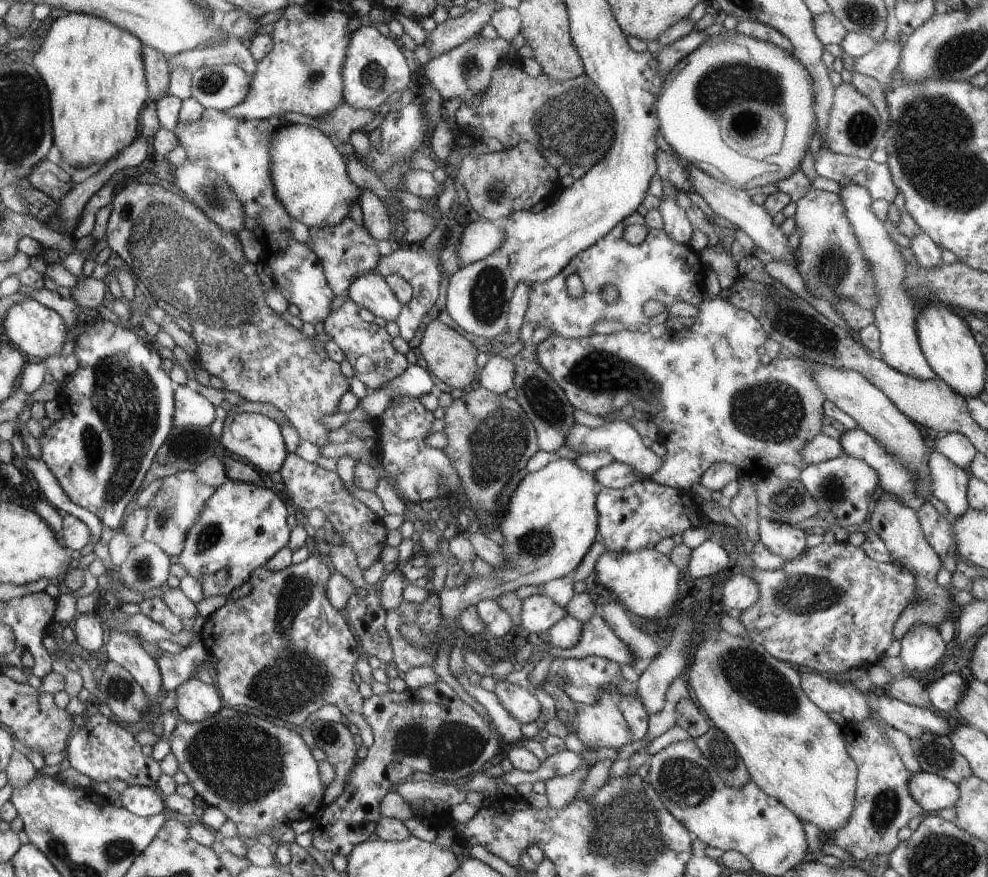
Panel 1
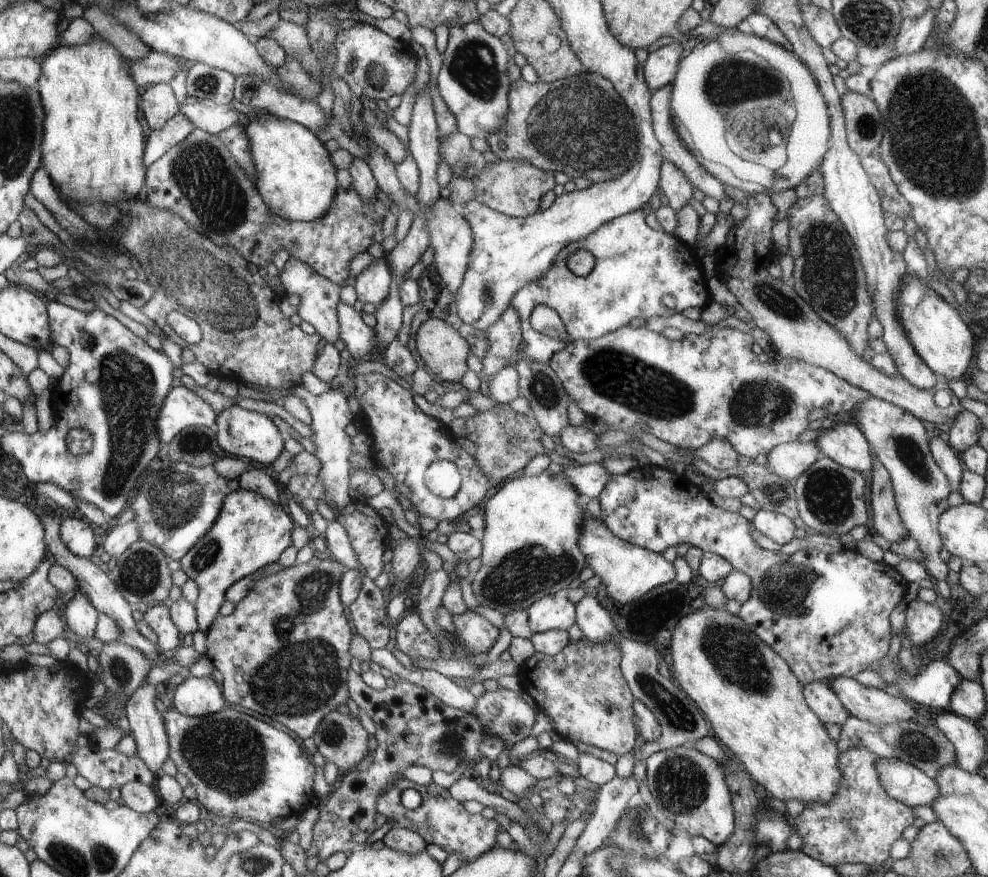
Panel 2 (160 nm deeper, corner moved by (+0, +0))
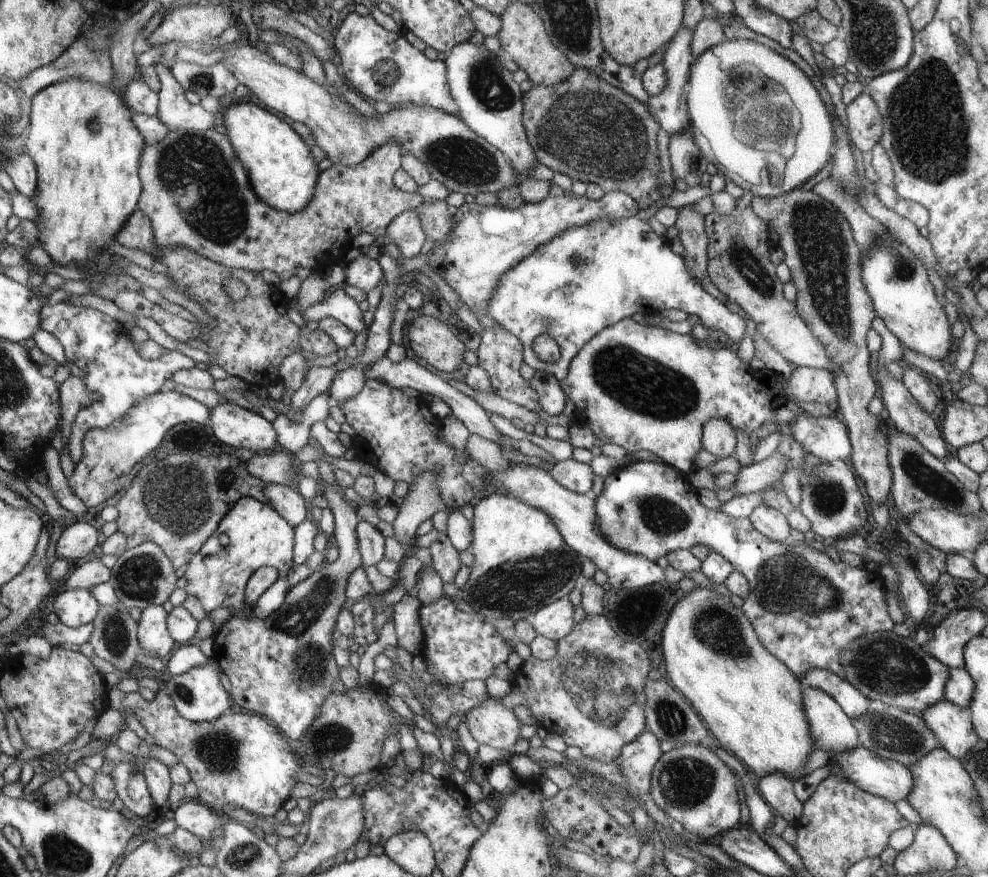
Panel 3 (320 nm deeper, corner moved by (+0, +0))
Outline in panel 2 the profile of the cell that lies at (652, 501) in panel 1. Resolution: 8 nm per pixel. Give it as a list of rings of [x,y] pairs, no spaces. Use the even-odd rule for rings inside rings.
[[[641,463],[630,472],[621,475],[610,475],[605,487],[598,496],[600,498],[600,508],[604,524],[619,539],[633,544],[637,547],[649,550],[650,552],[663,554],[664,550],[669,546],[688,545],[696,547],[704,552],[717,554],[727,560],[733,570],[742,571],[747,574],[752,581],[752,592],[750,598],[741,604],[740,612],[737,614],[754,632],[763,643],[766,643],[774,652],[777,652],[792,669],[792,672],[799,678],[803,685],[807,685],[812,681],[826,681],[834,677],[845,676],[855,679],[857,674],[862,670],[866,670],[869,666],[879,658],[888,654],[890,640],[893,636],[892,625],[890,620],[891,612],[896,608],[899,600],[905,598],[909,582],[906,581],[900,572],[894,567],[884,562],[875,563],[862,556],[856,550],[843,548],[842,551],[834,554],[827,554],[814,549],[801,549],[793,554],[786,555],[783,553],[775,554],[768,549],[760,547],[750,533],[751,521],[744,518],[738,512],[727,511],[720,507],[714,506],[711,500],[706,497],[706,493],[695,484],[692,484],[684,475],[679,475],[672,469],[662,463]]]

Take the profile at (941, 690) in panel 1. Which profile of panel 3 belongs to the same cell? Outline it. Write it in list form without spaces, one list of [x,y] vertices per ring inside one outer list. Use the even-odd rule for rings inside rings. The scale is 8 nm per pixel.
[[[894,631],[873,632],[859,636],[842,648],[841,665],[843,668],[841,677],[874,703],[920,714],[925,708],[944,699],[944,687],[948,680],[949,668],[930,656],[910,636],[901,637]]]

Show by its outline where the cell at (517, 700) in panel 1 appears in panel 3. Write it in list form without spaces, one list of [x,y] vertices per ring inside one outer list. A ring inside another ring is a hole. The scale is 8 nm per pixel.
[[[487,694],[489,698],[480,706],[472,710],[464,712],[466,720],[468,720],[467,726],[474,737],[474,740],[478,744],[488,744],[494,748],[507,748],[511,749],[519,738],[520,724],[516,720],[516,716],[513,710],[505,709],[495,696]]]

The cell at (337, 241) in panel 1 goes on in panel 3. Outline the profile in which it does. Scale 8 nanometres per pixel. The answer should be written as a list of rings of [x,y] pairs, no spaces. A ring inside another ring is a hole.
[[[210,127],[205,131],[184,129],[168,131],[168,134],[166,134],[162,140],[155,142],[153,145],[145,144],[143,151],[141,152],[141,163],[139,164],[139,168],[141,184],[144,186],[144,190],[141,192],[138,210],[146,213],[146,216],[151,218],[155,241],[164,249],[185,248],[187,251],[195,252],[200,256],[206,257],[208,260],[225,265],[226,267],[246,269],[259,273],[261,273],[262,270],[270,270],[270,272],[278,274],[282,281],[291,280],[296,274],[295,272],[298,268],[310,268],[313,272],[321,272],[328,270],[328,268],[334,264],[342,263],[346,253],[352,248],[351,244],[354,236],[361,232],[372,233],[375,237],[386,236],[387,228],[396,216],[408,209],[416,209],[423,202],[424,199],[418,193],[404,192],[394,184],[394,173],[402,168],[402,155],[401,145],[397,141],[391,139],[382,147],[378,147],[374,150],[373,154],[361,163],[355,165],[331,165],[328,169],[322,171],[318,177],[317,190],[314,193],[313,199],[308,205],[306,205],[306,208],[303,208],[298,212],[289,213],[270,208],[269,205],[267,205],[265,201],[262,201],[257,193],[254,192],[253,185],[251,185],[248,180],[249,176],[246,174],[241,161],[238,160],[237,153],[234,152],[229,137],[227,137],[224,132],[217,130],[214,127]]]

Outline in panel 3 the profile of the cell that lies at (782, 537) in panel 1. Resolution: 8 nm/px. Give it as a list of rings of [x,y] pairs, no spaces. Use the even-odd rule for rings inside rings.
[[[764,502],[751,510],[749,519],[753,527],[770,540],[782,543],[790,535],[791,528],[786,517]]]

